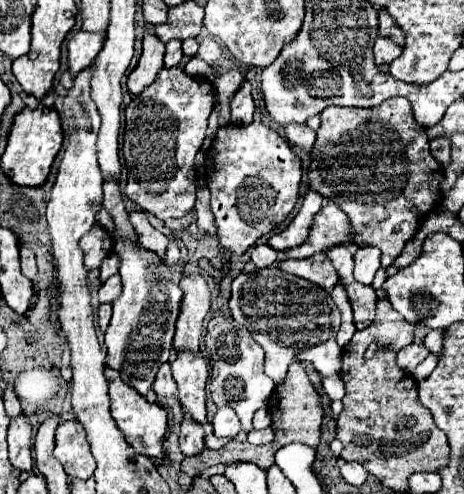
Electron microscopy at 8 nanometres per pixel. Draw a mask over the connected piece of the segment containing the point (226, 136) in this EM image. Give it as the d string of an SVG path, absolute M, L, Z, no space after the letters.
M258 122L248 126L230 124L216 132L206 158L206 176L218 240L226 250L244 254L292 212L298 198L302 166L288 142L272 128Z

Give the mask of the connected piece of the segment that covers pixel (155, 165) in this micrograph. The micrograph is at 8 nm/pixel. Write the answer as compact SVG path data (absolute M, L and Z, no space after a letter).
M172 66L162 68L156 82L134 96L124 110L126 126L122 152L128 170L126 196L158 220L184 218L194 210L194 158L204 142L214 102L216 96L210 80L192 78L180 66Z

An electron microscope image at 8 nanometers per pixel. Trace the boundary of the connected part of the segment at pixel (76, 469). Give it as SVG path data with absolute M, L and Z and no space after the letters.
M78 420L60 422L56 428L54 458L64 466L70 478L90 478L96 470L96 462L86 442L84 426Z

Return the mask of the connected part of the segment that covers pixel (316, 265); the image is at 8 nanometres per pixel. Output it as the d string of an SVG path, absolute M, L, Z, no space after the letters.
M316 254L314 258L304 258L304 260L282 260L280 270L294 274L298 278L310 280L322 286L328 294L338 282L338 276L334 274L334 268L330 266L330 260L326 258L326 254Z

